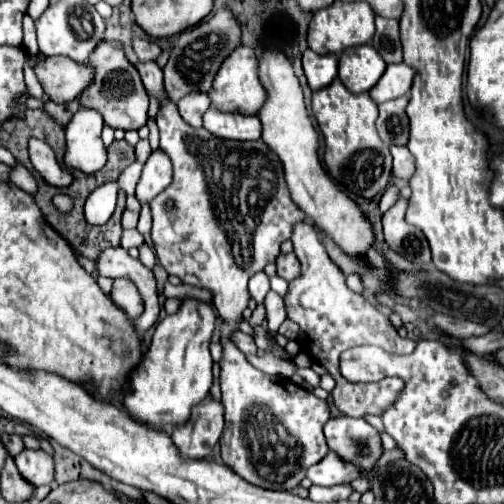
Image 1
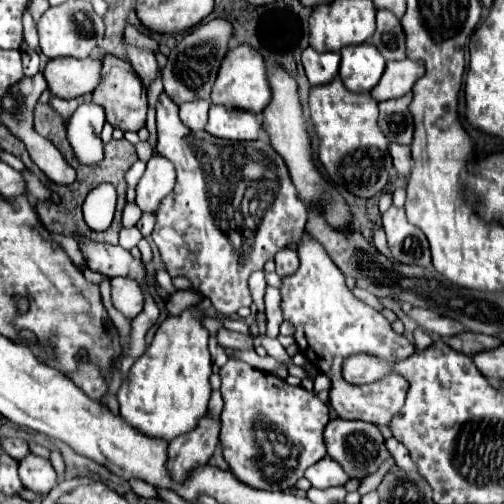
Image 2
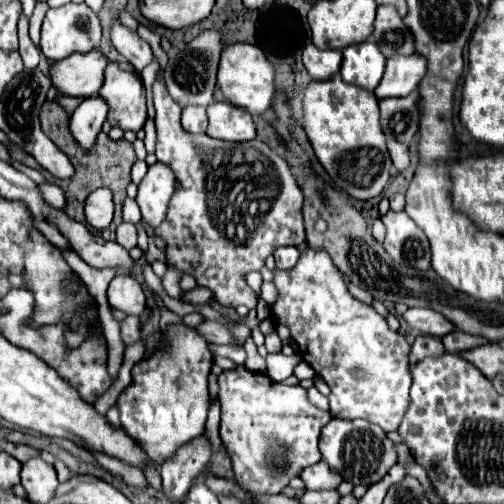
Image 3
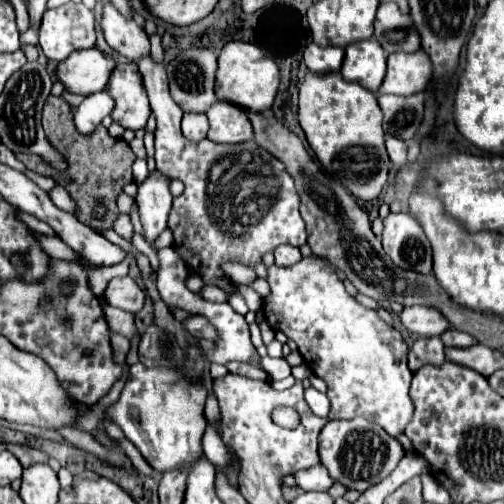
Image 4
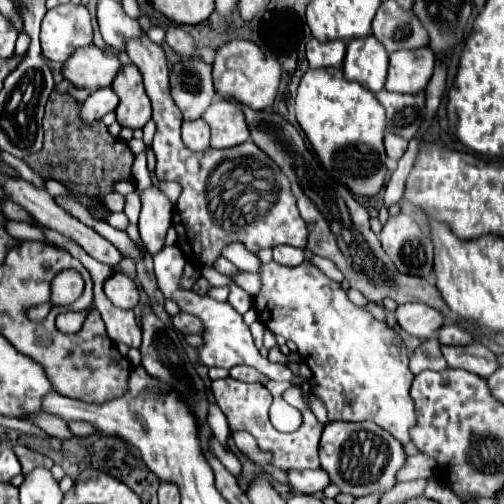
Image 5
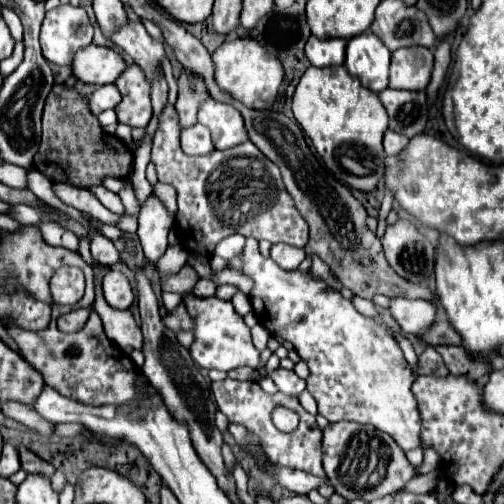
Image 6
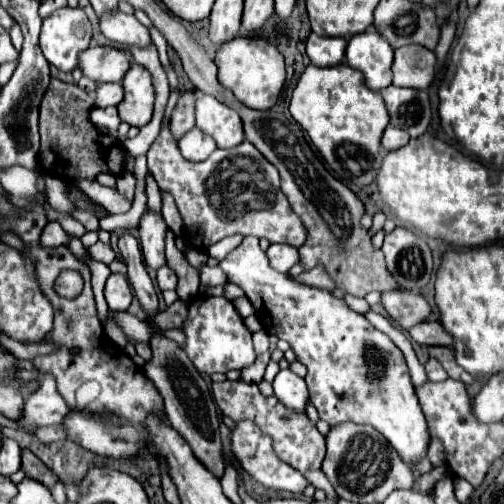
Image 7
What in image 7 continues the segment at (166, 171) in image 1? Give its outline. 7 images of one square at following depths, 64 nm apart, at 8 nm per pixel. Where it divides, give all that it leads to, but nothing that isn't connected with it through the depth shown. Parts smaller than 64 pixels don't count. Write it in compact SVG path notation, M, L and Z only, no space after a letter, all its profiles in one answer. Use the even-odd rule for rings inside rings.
M148 208L140 218L138 232L140 232L140 248L142 248L146 264L150 268L164 266L166 264L164 238L166 238L168 226L166 226L162 214Z

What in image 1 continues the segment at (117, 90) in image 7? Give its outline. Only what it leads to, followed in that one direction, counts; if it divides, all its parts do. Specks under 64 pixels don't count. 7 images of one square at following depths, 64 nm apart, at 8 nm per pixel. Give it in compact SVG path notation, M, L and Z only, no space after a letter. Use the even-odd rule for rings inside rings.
M80 108L66 126L66 168L84 174L96 174L106 164L106 146L102 144L102 116L96 110Z

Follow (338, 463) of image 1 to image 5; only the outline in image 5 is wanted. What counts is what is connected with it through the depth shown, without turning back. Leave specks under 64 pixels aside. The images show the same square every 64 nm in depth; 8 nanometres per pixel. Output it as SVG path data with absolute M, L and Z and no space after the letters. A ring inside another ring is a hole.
M316 468L316 470L290 470L288 478L290 478L290 484L294 486L294 490L300 492L300 494L322 492L330 484L330 476L322 468Z

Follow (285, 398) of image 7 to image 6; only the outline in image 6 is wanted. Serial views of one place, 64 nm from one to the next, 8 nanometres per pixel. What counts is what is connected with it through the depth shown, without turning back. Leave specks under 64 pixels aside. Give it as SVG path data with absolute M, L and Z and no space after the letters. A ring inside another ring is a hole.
M284 368L274 370L270 374L270 378L276 382L280 392L290 394L290 396L300 396L300 392L306 388L306 382L302 378L298 378L296 372L290 372L290 370L284 370Z

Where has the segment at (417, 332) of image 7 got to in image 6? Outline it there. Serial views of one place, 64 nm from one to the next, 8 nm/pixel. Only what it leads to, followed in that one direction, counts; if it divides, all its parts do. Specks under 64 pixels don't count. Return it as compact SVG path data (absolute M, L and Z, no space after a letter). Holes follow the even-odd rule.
M440 316L438 322L426 330L424 336L420 336L426 340L426 344L438 346L438 344L460 344L460 336L456 336L456 330L452 328L452 324L448 324L446 316Z

